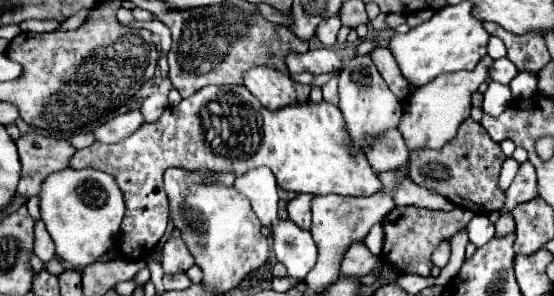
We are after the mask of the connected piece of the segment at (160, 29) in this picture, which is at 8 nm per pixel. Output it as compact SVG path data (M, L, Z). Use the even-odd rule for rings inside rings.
M154 19L151 22L141 22L134 20L130 23L125 24L125 26L139 29L144 28L152 31L152 33L160 37L160 46L162 53L164 53L164 55L168 55L172 39L170 39L170 29L168 29L168 27L166 27L162 21L159 21L158 19Z

